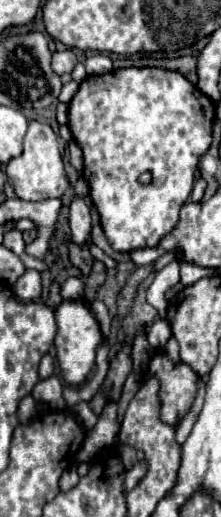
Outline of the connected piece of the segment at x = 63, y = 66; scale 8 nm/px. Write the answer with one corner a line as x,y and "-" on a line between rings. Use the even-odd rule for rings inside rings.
64,49
64,51
56,51
52,55
52,69
62,75
62,73
70,73
76,65
76,55
70,51
70,49

